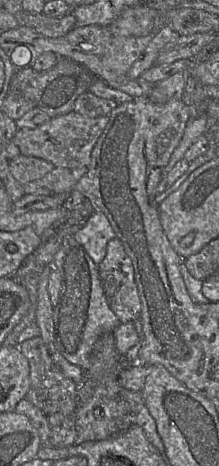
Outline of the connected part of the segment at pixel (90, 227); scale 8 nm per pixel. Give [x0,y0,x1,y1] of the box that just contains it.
[73,210,116,265]

